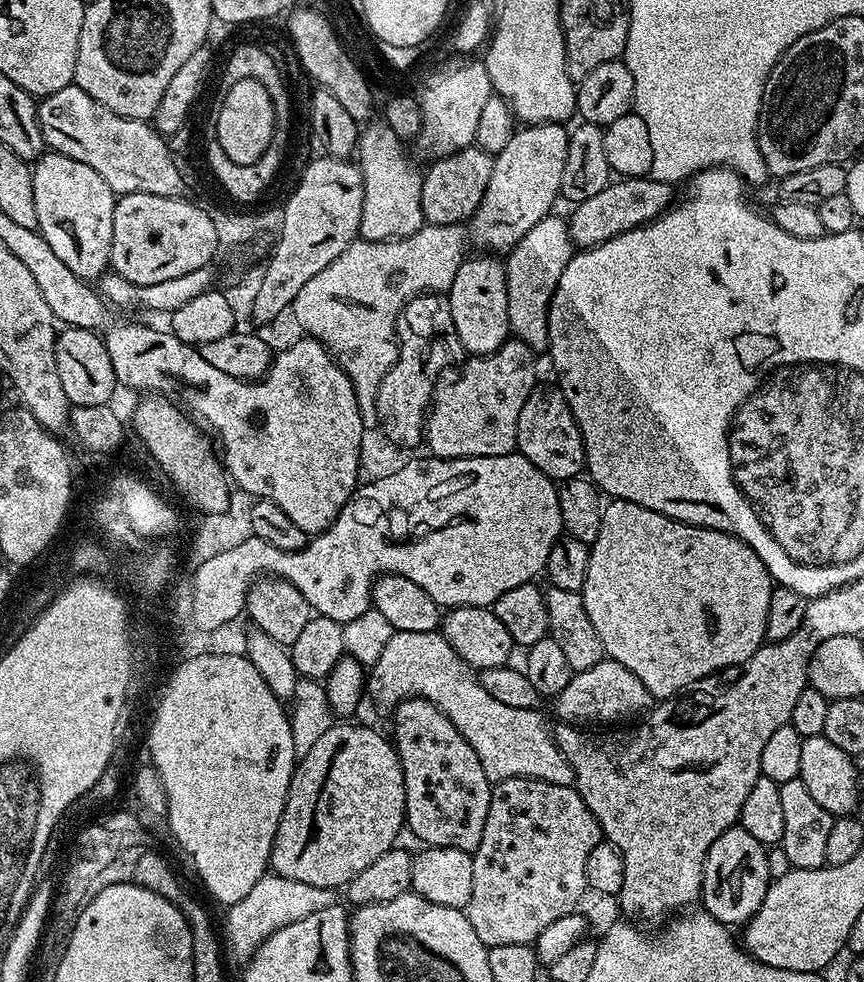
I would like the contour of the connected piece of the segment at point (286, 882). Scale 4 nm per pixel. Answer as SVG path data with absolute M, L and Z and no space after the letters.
M270 872L254 884L253 889L246 894L241 901L229 905L225 911L226 934L224 938L233 954L247 960L256 952L262 941L270 934L276 932L282 926L288 926L291 922L298 922L315 911L324 910L336 902L336 894L333 889L309 886L306 882L297 882L290 878L282 878Z

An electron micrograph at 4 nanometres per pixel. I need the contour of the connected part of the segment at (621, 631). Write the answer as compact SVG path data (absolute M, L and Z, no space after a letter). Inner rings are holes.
M609 499L604 504L602 527L598 530L598 538L588 549L590 566L586 570L586 582L582 589L584 609L598 630L598 638L602 638L604 655L607 659L621 663L631 674L642 680L642 685L655 698L672 698L675 692L720 672L723 668L732 668L747 664L749 658L765 643L766 610L770 610L770 594L774 581L768 575L766 566L758 558L758 554L750 546L746 546L737 536L729 536L726 532L716 532L713 528L699 528L696 524L687 524L681 520L670 518L666 514L658 514L658 510L646 510L646 506L638 506L629 500Z

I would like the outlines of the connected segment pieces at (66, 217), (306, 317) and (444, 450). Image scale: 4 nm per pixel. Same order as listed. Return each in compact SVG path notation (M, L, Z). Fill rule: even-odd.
M49 151L32 168L34 210L38 210L36 228L50 242L50 250L89 282L99 281L109 271L112 258L112 227L117 193L106 186L102 174L61 152Z
M425 223L423 228L419 228L414 234L410 234L401 240L365 240L357 238L352 241L350 246L346 246L346 250L342 250L342 254L338 254L338 258L334 258L334 262L330 262L330 266L326 266L324 270L314 274L314 278L310 278L310 282L306 282L306 286L302 286L302 290L298 290L298 298L294 298L290 309L290 316L296 319L296 324L301 328L301 333L307 334L311 339L320 341L327 348L336 365L350 378L350 382L354 386L354 394L358 398L358 406L362 414L362 426L366 430L376 430L380 427L380 419L378 418L378 410L376 409L376 399L378 398L378 386L382 382L382 378L386 378L386 374L394 366L396 354L398 351L398 337L396 335L396 319L398 314L406 306L408 300L424 294L444 294L454 282L454 274L458 274L458 266L461 260L465 259L464 240L466 244L466 232L459 224L429 224Z
M509 338L488 356L465 359L461 372L453 380L445 379L432 397L426 421L427 451L443 460L501 456L517 451L518 414L522 414L526 398L530 398L538 384L536 356L526 342Z

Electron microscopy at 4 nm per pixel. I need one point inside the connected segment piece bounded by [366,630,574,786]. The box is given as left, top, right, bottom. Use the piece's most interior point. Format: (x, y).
(510, 742)

